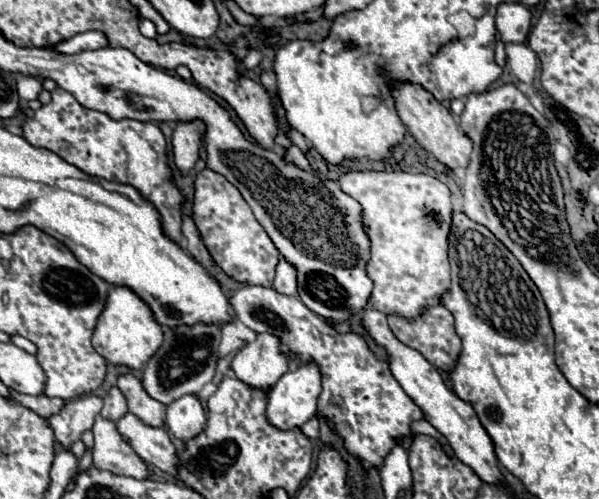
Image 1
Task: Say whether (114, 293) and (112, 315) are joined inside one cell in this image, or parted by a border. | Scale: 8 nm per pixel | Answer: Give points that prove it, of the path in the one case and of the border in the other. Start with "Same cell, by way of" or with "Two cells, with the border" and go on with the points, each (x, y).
Same cell, by way of (117, 304)

